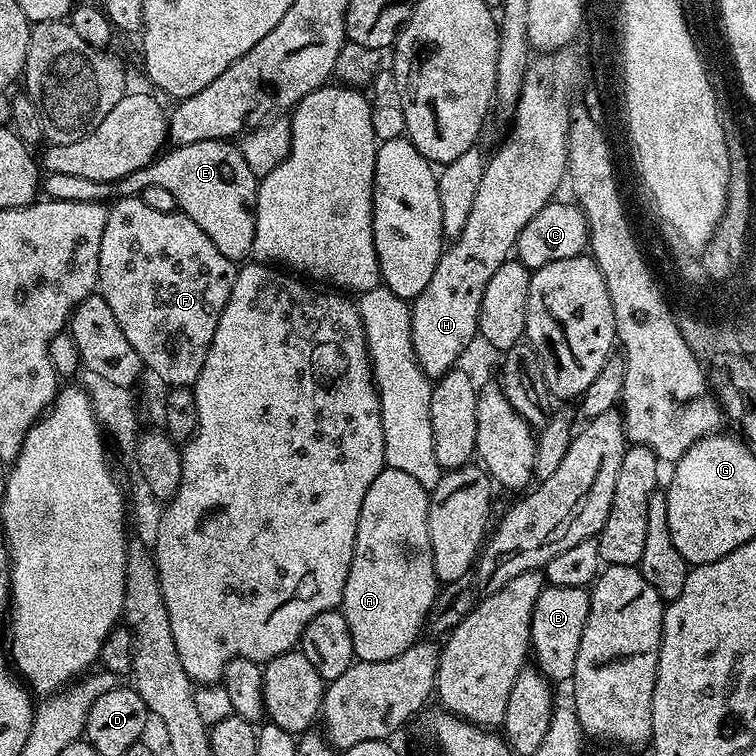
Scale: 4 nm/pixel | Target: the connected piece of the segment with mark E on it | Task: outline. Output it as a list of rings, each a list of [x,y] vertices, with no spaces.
[[[223,139],[185,144],[174,150],[177,152],[165,151],[151,164],[139,168],[124,179],[106,184],[68,174],[48,174],[45,180],[43,177],[42,192],[45,197],[54,200],[92,200],[96,204],[104,204],[115,201],[117,197],[143,193],[143,188],[161,188],[166,195],[172,196],[173,202],[177,204],[173,205],[200,227],[202,234],[214,242],[216,249],[227,260],[240,262],[245,259],[244,255],[252,252],[258,180],[244,161],[243,151],[236,149],[235,152],[227,146]]]

